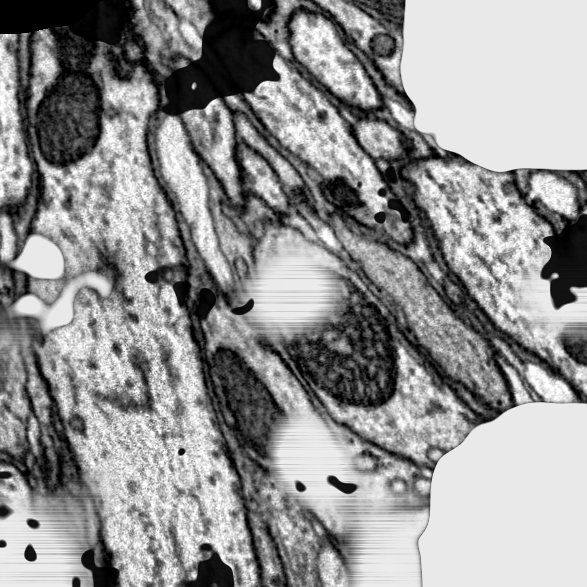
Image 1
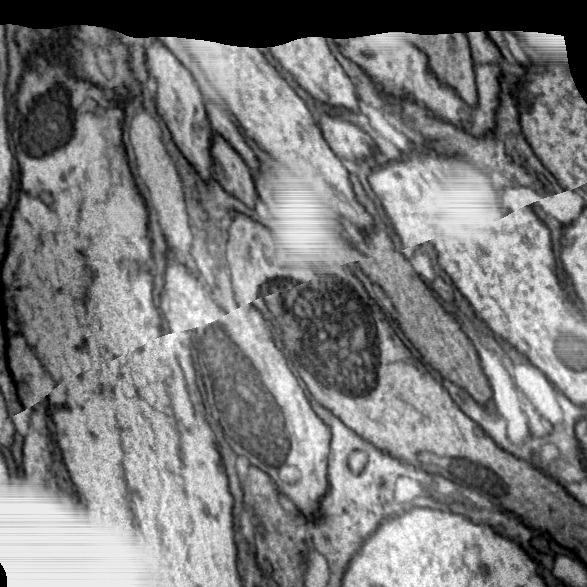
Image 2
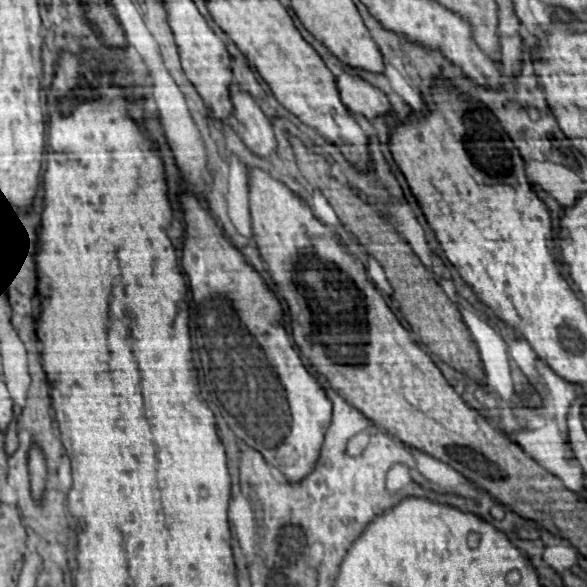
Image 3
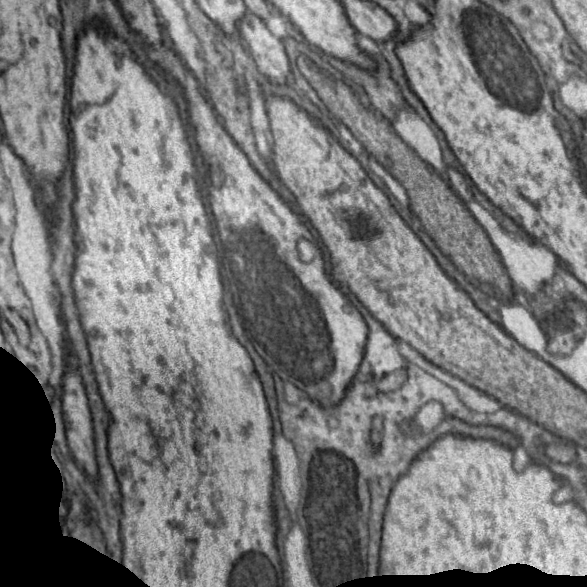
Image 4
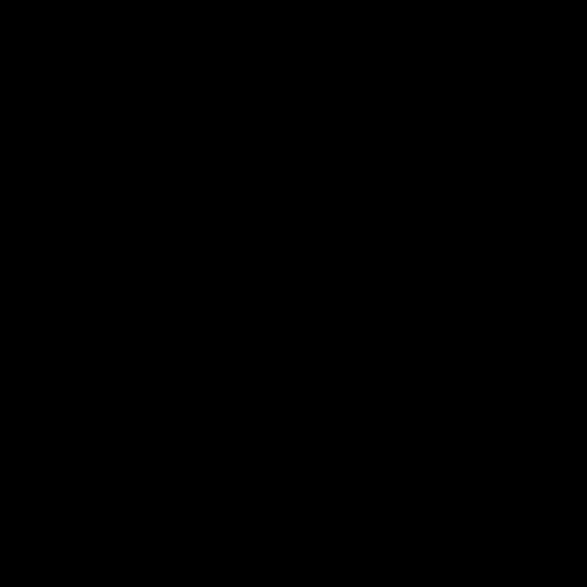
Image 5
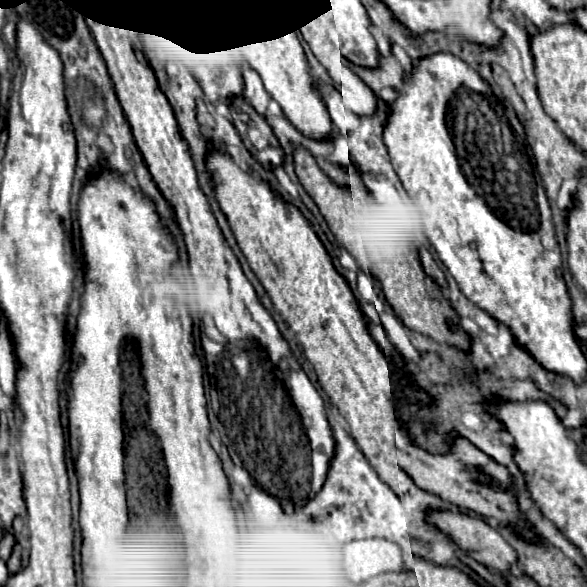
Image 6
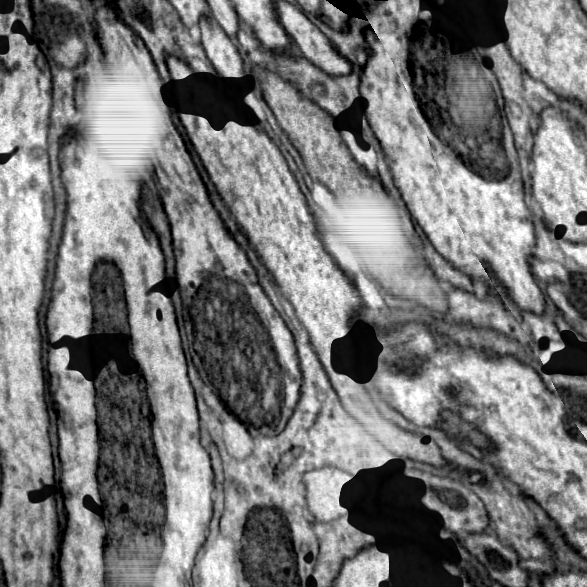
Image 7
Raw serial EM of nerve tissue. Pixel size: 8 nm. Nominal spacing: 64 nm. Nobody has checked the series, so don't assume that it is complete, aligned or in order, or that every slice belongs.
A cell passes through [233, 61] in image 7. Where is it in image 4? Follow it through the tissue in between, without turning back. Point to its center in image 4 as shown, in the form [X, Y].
[271, 57]

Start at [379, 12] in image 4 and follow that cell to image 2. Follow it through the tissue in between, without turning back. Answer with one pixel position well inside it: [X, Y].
[349, 141]

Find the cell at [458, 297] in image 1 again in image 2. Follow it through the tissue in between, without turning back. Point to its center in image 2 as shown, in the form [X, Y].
[439, 286]

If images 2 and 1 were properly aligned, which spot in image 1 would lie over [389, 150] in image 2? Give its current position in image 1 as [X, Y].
[409, 137]

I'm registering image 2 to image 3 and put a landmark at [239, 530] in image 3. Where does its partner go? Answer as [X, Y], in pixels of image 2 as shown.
[244, 550]

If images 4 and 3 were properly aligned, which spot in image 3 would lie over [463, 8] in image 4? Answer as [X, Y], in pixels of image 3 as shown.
[445, 82]

